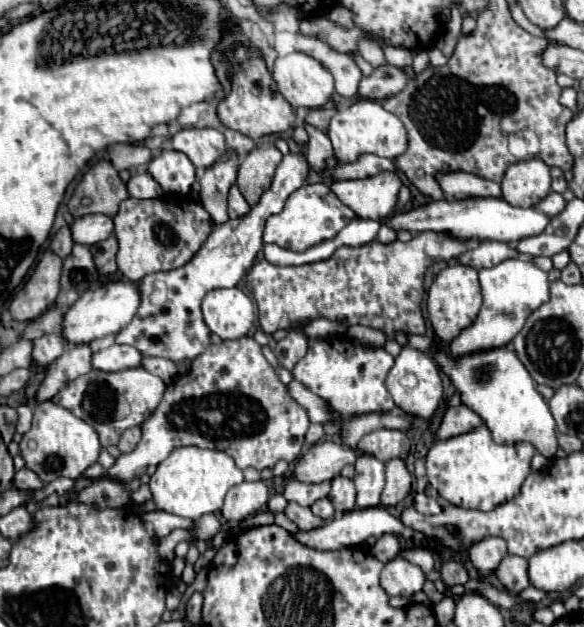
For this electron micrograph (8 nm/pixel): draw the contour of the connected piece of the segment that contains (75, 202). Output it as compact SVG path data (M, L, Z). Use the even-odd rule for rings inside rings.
M100 160L84 174L80 184L76 186L68 202L68 212L74 218L94 212L114 218L120 202L126 198L126 184L120 180L116 168L108 160ZM84 198L88 200L88 204L82 204Z

